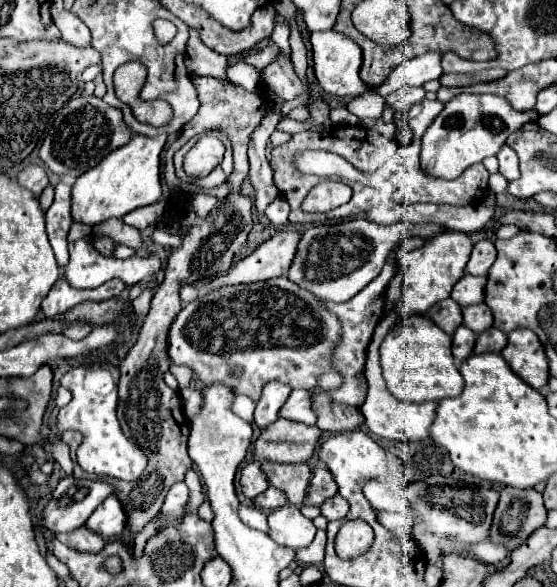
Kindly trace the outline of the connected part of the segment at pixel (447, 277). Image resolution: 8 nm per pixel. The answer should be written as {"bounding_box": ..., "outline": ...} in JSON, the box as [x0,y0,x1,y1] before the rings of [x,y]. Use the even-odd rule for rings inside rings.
{"bounding_box":[396,232,472,316],"outline":[[[446,232],[430,242],[426,242],[422,248],[404,252],[400,256],[400,264],[404,268],[404,282],[402,282],[402,294],[396,303],[396,313],[402,316],[420,314],[424,316],[436,302],[446,300],[452,292],[452,286],[462,278],[466,262],[472,252],[472,240],[468,234],[462,232]]]}

